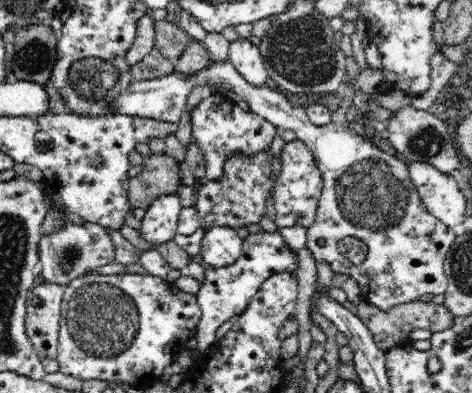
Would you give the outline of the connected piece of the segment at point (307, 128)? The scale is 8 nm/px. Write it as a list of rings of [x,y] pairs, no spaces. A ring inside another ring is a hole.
[[[229,61],[213,62],[193,75],[174,71],[159,79],[134,81],[114,101],[110,112],[116,109],[124,115],[176,123],[190,93],[200,86],[226,88],[236,99],[247,102],[254,114],[277,128],[295,131],[312,152],[323,186],[315,222],[307,229],[305,247],[316,265],[326,262],[332,273],[354,279],[362,299],[384,312],[398,304],[418,300],[421,295],[445,293],[448,280],[443,265],[456,235],[427,210],[410,180],[409,162],[387,146],[377,146],[366,136],[356,134],[347,124],[331,121],[323,126],[314,125],[303,106],[291,107],[282,92],[272,91],[268,86],[250,85]],[[320,237],[326,240],[325,246],[318,246],[316,241]],[[344,237],[355,237],[367,245],[368,253],[362,264],[353,265],[340,254],[336,245]]]

